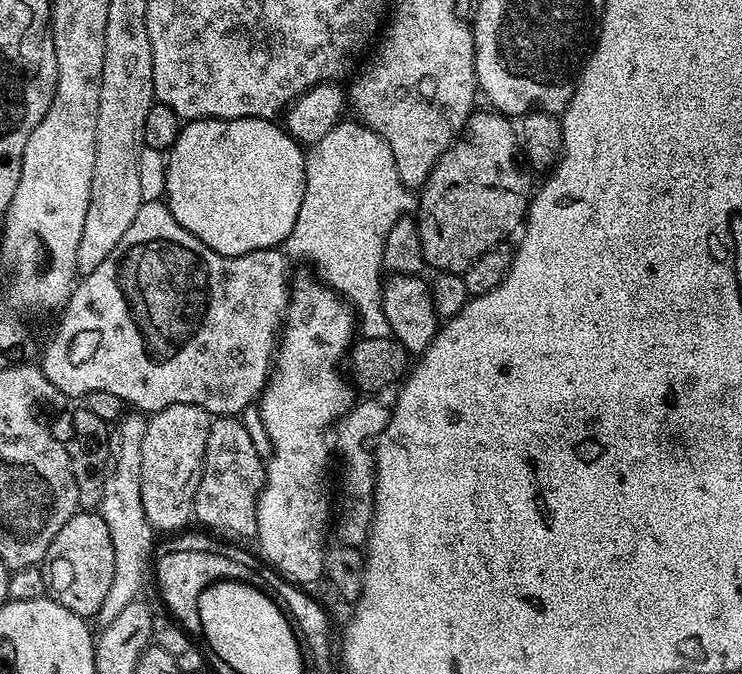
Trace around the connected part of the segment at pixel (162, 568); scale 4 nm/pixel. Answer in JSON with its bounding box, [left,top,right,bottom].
[154,530,276,638]

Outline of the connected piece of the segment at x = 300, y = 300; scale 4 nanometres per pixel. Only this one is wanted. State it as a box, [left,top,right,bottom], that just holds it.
[255,282,358,586]

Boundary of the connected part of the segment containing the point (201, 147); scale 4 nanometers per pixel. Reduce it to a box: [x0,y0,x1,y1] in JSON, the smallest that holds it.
[164,118,306,256]

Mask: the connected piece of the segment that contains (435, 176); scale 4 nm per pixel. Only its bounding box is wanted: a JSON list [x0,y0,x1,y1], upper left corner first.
[414,110,533,274]

